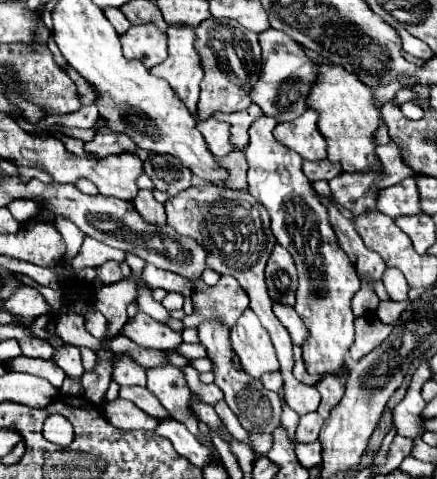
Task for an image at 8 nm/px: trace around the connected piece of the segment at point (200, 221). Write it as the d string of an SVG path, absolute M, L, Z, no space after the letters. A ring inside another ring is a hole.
M221 193L219 197L215 197L215 201L209 199L169 199L165 201L165 213L167 213L167 223L179 233L179 235L187 235L191 239L195 239L203 249L209 251L209 255L219 255L219 257L207 257L207 267L217 271L219 275L231 275L239 281L239 285L247 291L251 303L249 307L255 311L255 315L259 317L259 321L265 325L265 329L269 331L273 345L277 349L277 357L281 363L281 375L283 375L283 389L285 389L285 403L297 413L297 415L305 415L311 411L317 411L319 405L319 393L313 387L305 387L303 383L299 383L293 373L293 351L291 351L291 337L287 335L287 329L275 319L273 311L271 311L271 297L267 293L267 285L265 285L265 263L273 251L275 245L275 237L271 233L269 227L269 213L267 209L257 203L253 197L243 197L241 193L235 197L231 197L233 193Z

